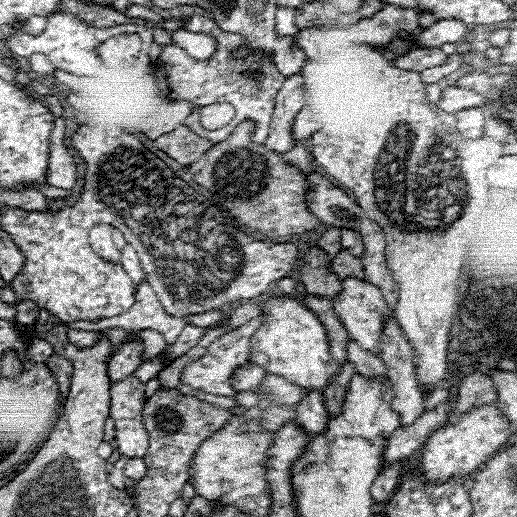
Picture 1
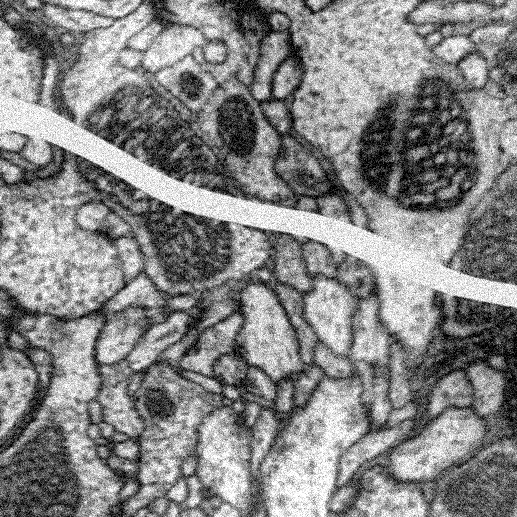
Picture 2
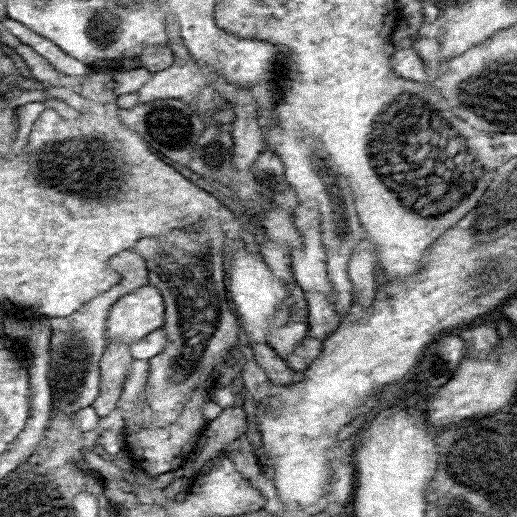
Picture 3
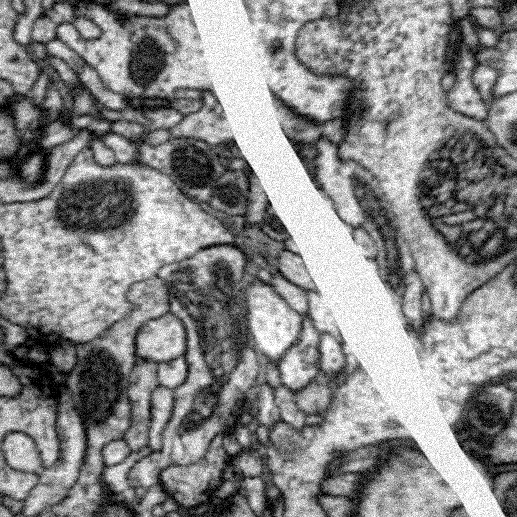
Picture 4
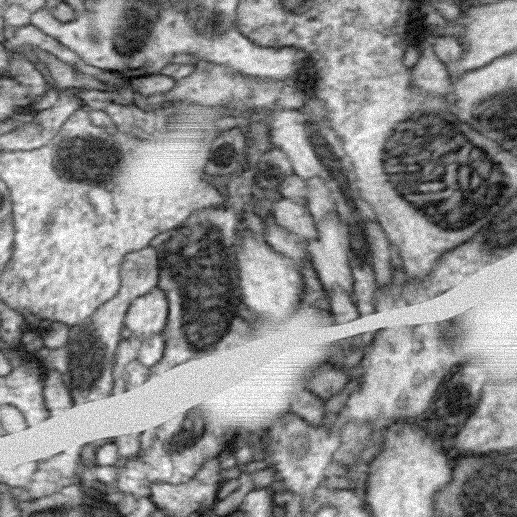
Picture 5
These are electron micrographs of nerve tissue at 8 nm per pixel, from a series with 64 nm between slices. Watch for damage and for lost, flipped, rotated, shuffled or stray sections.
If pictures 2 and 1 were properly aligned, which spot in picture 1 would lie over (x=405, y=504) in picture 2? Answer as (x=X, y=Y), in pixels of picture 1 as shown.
(x=444, y=491)

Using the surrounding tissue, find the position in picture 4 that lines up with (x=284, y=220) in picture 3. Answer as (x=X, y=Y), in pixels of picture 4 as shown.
(x=299, y=268)

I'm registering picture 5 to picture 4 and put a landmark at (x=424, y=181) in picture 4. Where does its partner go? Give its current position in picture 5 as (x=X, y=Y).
(x=388, y=148)

